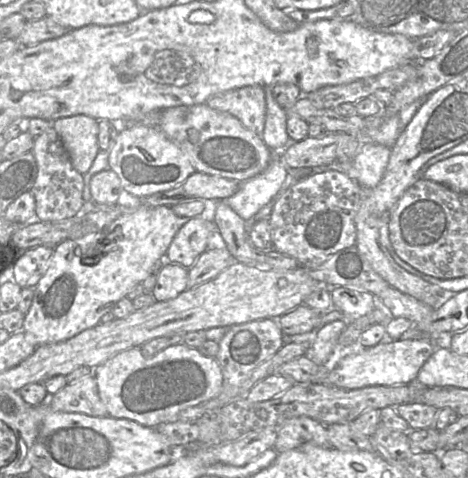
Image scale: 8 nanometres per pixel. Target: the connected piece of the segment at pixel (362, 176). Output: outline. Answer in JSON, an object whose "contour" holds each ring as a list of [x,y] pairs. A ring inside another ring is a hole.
{"contour":[[[363,143],[352,162],[330,165],[331,170],[340,171],[360,184],[362,188],[373,189],[381,181],[391,153],[391,148],[376,143]]]}

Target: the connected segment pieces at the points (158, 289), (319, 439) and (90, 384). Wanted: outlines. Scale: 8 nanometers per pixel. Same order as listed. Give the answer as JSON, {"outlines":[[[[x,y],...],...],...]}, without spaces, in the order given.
{"outlines":[[[[164,261],[156,284],[151,291],[155,301],[165,301],[177,297],[187,289],[188,269],[177,263]]],[[[307,416],[291,418],[278,428],[278,435],[273,448],[281,453],[297,448],[304,443],[331,447],[326,425]]],[[[93,373],[67,384],[55,393],[50,408],[66,413],[83,413],[95,417],[108,416],[107,408],[98,395]]]]}

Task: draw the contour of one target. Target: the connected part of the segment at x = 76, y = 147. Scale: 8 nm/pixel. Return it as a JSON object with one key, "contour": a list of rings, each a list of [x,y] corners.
{"contour":[[[78,114],[55,120],[53,128],[68,152],[74,169],[85,174],[100,150],[98,120]]]}

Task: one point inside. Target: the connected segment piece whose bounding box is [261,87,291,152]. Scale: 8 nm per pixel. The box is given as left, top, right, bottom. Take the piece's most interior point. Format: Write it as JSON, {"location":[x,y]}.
{"location":[275,136]}

